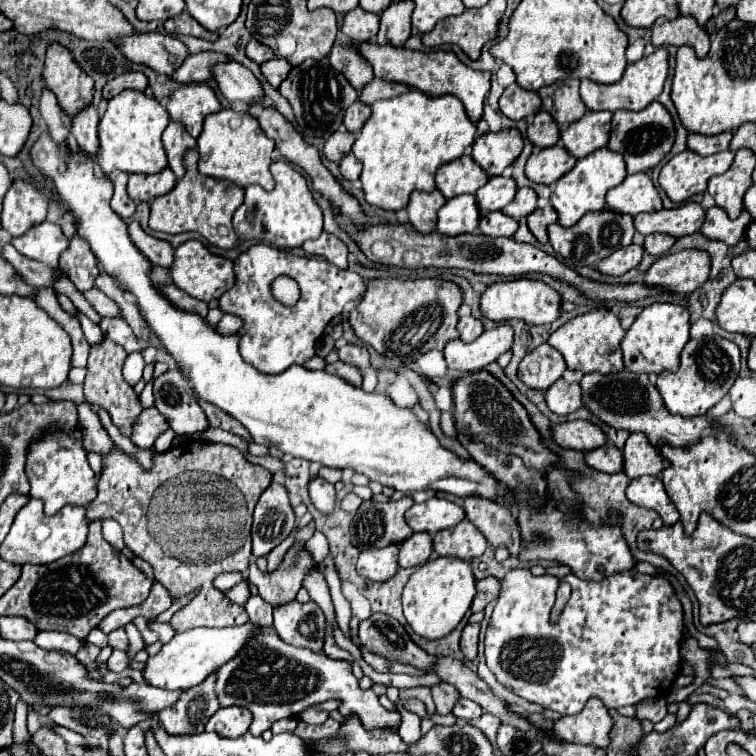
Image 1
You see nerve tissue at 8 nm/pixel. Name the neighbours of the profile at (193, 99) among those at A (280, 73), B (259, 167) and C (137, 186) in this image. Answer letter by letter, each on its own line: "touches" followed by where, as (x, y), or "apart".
A: apart
B: touches (204, 120)
C: apart

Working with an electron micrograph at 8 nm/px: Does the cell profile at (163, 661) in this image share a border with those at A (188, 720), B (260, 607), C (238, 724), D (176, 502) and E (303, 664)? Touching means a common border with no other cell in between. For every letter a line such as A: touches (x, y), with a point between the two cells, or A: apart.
A: touches (199, 683)
B: touches (254, 623)
C: apart
D: touches (212, 627)
E: touches (238, 652)

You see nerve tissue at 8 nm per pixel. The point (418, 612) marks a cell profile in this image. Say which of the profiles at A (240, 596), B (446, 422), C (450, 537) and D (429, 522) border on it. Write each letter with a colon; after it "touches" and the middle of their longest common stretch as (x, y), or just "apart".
A: apart
B: apart
C: touches (456, 557)
D: apart

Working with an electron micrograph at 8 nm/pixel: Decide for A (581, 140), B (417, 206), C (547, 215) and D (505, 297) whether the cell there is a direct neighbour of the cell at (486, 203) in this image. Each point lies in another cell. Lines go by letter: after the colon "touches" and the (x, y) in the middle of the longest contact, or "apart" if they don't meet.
A: apart
B: apart
C: apart
D: apart

